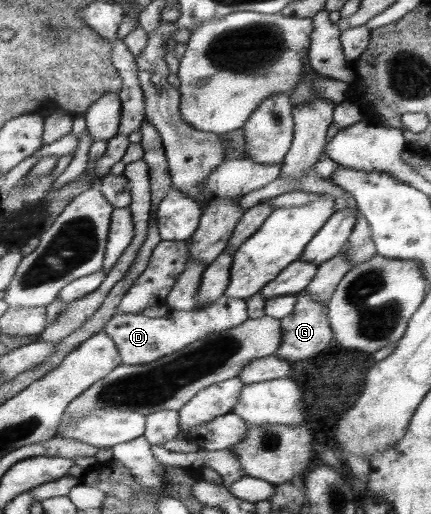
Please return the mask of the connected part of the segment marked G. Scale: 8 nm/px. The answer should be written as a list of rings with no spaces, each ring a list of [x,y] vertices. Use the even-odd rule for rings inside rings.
[[[307,289],[299,292],[298,305],[293,314],[282,319],[283,341],[278,356],[292,364],[301,360],[308,360],[316,353],[321,353],[334,337],[334,328],[331,327],[328,305],[318,302]]]

